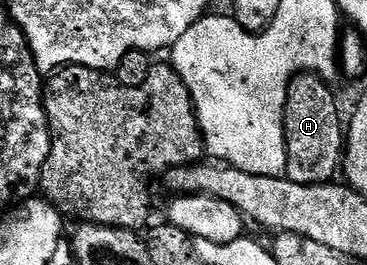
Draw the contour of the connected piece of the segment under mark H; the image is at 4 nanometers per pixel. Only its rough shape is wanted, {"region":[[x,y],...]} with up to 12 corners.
{"region":[[301,72],[284,107],[287,179],[330,184],[346,147],[327,79]]}

